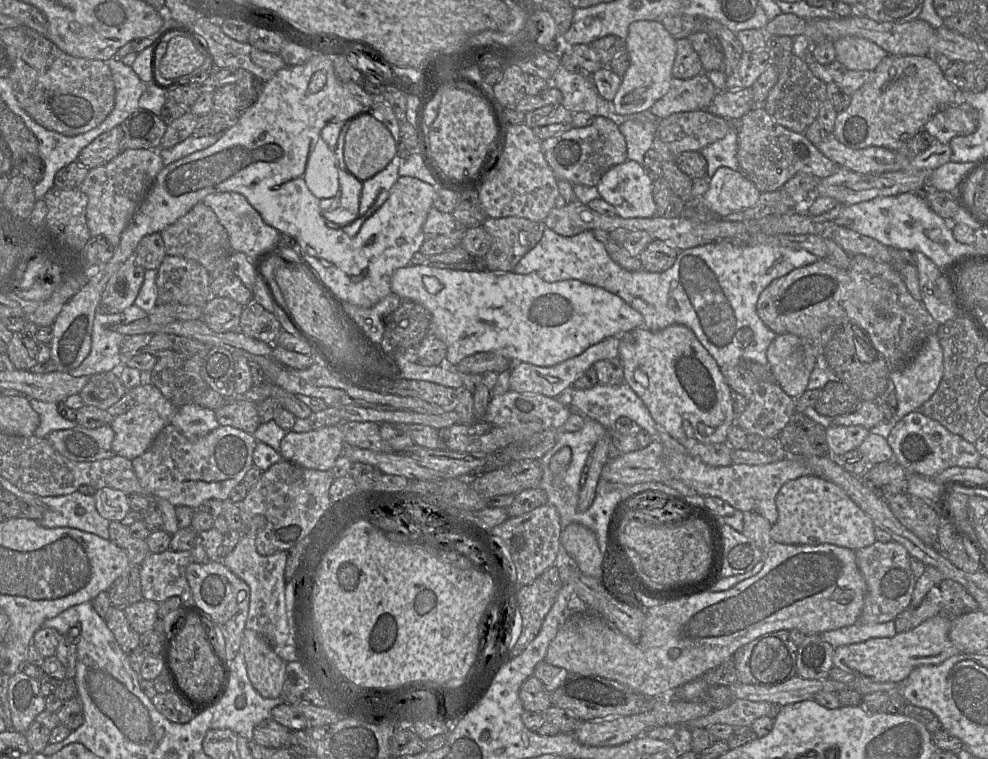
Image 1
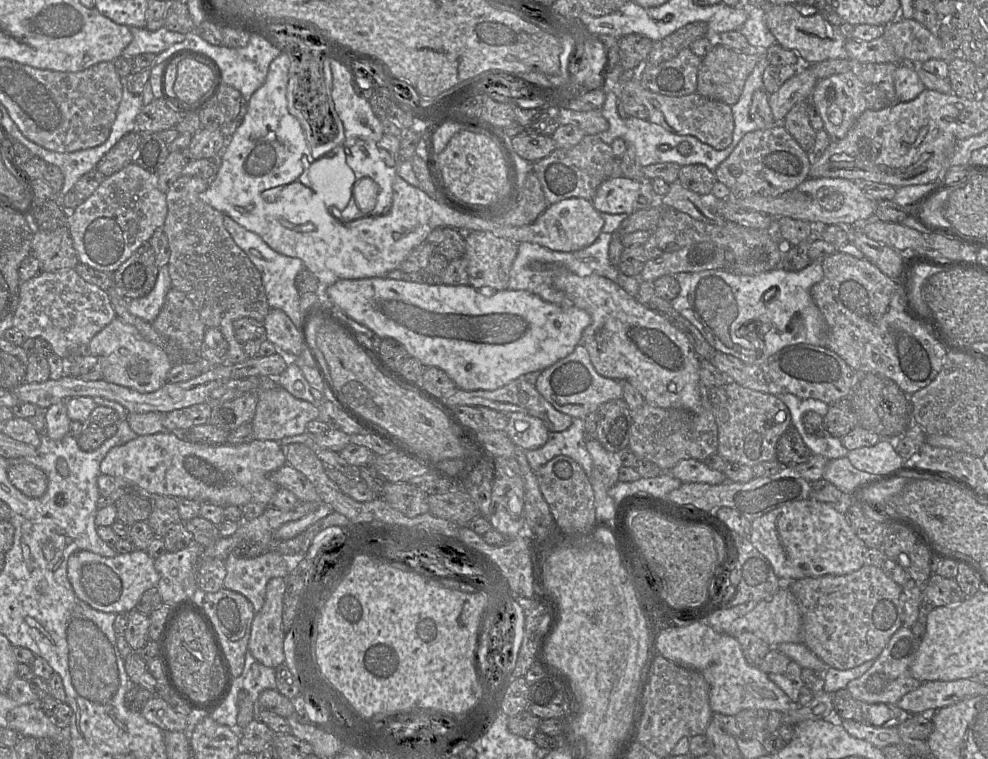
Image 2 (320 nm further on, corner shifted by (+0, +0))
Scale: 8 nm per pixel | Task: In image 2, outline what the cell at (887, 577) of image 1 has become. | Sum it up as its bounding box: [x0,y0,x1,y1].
[783,565,903,670]

